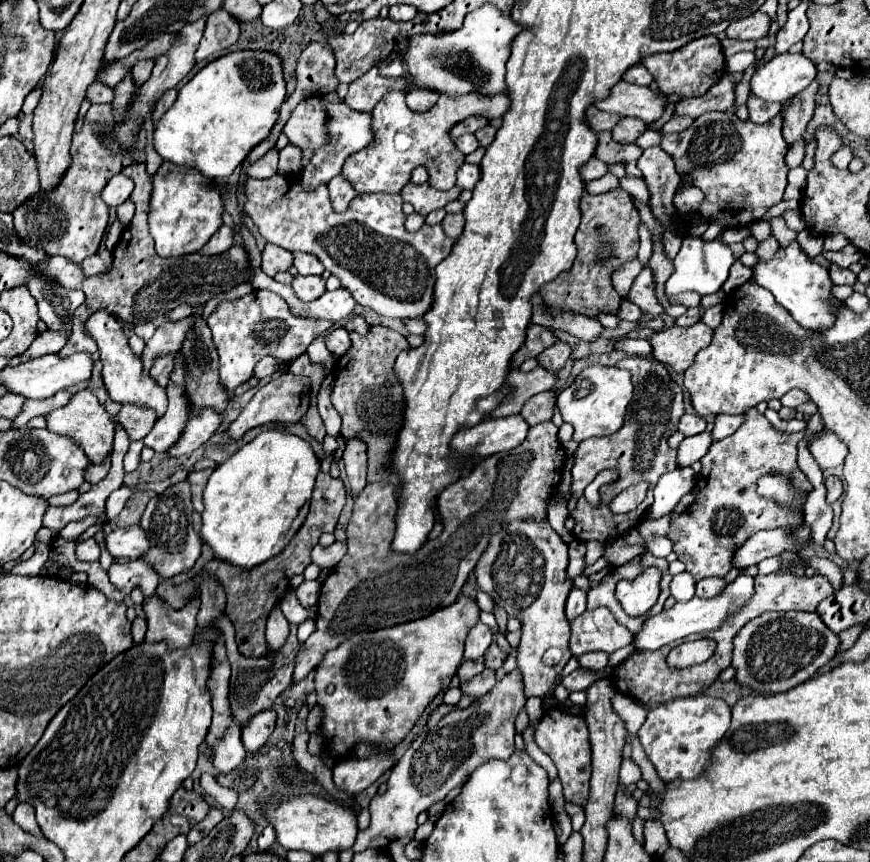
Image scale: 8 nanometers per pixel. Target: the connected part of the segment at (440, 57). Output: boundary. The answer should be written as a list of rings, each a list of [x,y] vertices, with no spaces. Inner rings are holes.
[[[483,5],[481,9],[469,13],[465,17],[465,25],[453,33],[447,33],[443,37],[437,35],[417,35],[411,37],[407,43],[407,51],[401,51],[401,59],[391,63],[389,67],[383,67],[381,73],[385,77],[403,77],[411,75],[413,77],[413,89],[419,87],[429,87],[439,93],[449,93],[449,95],[465,95],[469,91],[479,91],[483,95],[493,95],[493,93],[503,93],[505,87],[505,63],[509,59],[509,47],[513,37],[517,35],[521,27],[511,21],[509,15],[503,15],[497,7],[493,5]],[[465,53],[471,63],[467,67],[467,75],[455,73],[451,67],[447,67],[447,59]],[[473,71],[479,71],[477,75],[477,87],[473,81]]]

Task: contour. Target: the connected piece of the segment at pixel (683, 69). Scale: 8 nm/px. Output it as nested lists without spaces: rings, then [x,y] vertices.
[[[715,35],[699,37],[673,53],[649,55],[643,59],[643,65],[655,77],[655,83],[659,85],[661,93],[681,95],[681,97],[701,97],[725,75],[723,47]]]

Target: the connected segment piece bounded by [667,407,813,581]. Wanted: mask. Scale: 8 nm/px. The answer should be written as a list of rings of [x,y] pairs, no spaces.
[[[755,407],[747,409],[743,417],[745,421],[741,429],[721,441],[713,441],[709,453],[701,459],[703,469],[697,475],[697,487],[693,489],[695,501],[679,517],[673,519],[671,531],[667,535],[673,541],[673,551],[677,553],[679,561],[685,563],[685,571],[695,581],[701,581],[705,577],[725,577],[725,573],[731,569],[733,551],[743,545],[753,533],[797,525],[801,521],[797,513],[789,513],[773,501],[759,497],[755,493],[757,477],[769,471],[791,471],[795,485],[801,485],[805,491],[813,489],[797,467],[797,443],[803,439],[803,431],[777,431]]]

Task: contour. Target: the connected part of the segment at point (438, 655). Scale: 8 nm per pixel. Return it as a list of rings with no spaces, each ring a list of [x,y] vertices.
[[[459,597],[453,605],[439,609],[439,613],[371,633],[357,633],[337,649],[329,651],[315,671],[315,691],[317,703],[325,709],[321,731],[331,747],[331,755],[335,759],[345,757],[361,741],[393,749],[391,745],[397,745],[411,731],[413,723],[433,697],[449,687],[451,677],[461,663],[469,629],[479,623],[479,611],[475,599]]]

